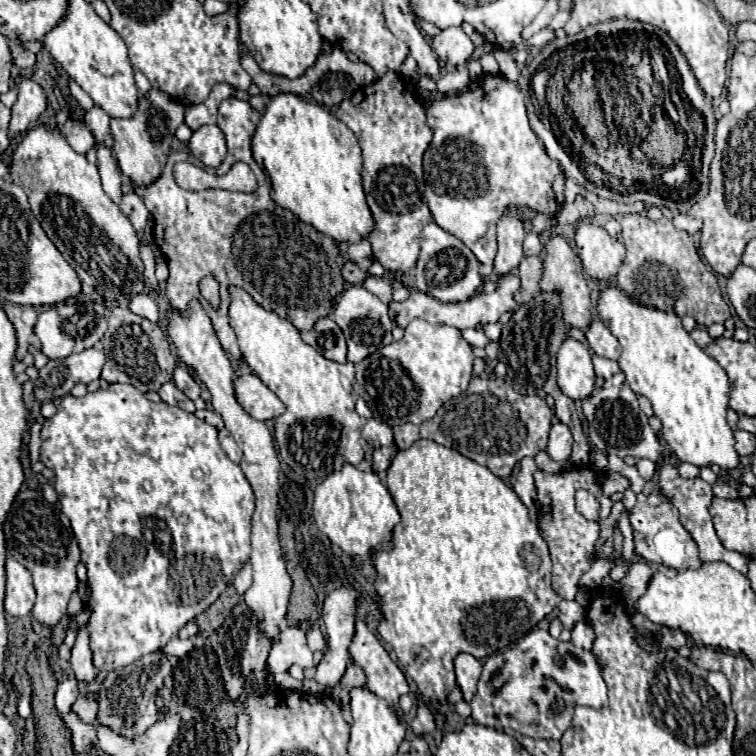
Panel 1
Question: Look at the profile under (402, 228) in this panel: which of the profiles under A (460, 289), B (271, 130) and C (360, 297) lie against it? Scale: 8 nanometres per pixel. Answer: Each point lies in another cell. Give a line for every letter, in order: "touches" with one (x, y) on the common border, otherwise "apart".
A: touches (420, 245)
B: touches (361, 170)
C: apart

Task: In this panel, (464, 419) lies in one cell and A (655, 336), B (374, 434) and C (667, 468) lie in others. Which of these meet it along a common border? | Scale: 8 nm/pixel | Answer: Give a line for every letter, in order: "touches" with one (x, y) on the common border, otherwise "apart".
A: apart
B: apart
C: apart

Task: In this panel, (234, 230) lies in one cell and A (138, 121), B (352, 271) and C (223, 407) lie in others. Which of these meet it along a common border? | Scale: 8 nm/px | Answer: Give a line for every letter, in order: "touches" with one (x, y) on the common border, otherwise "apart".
A: touches (156, 180)
B: touches (341, 273)
C: touches (207, 316)

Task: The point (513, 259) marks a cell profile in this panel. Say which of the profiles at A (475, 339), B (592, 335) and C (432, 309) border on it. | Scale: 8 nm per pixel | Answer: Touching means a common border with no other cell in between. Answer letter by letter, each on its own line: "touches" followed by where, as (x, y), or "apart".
A: apart
B: apart
C: touches (506, 274)

